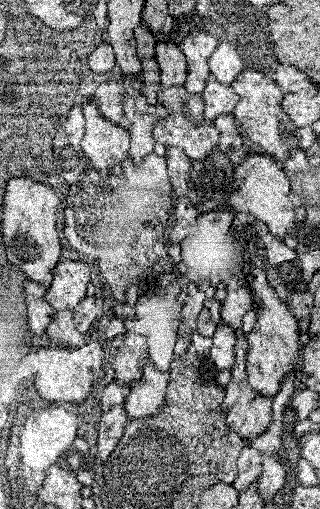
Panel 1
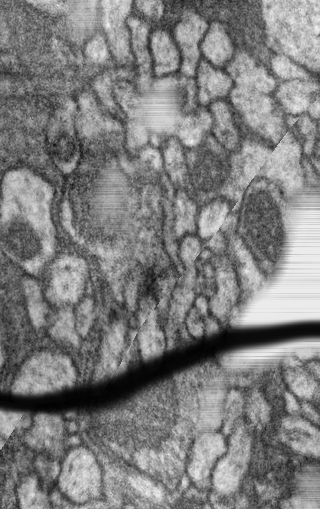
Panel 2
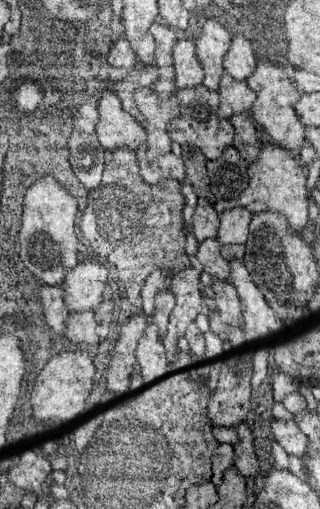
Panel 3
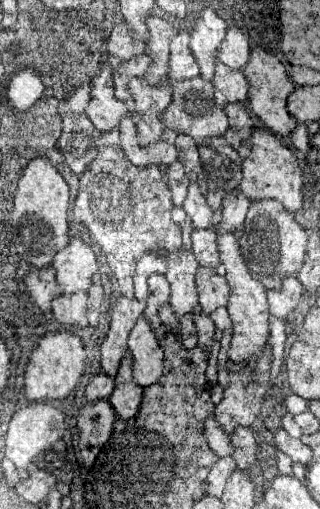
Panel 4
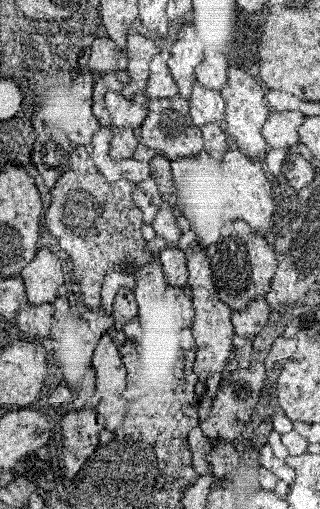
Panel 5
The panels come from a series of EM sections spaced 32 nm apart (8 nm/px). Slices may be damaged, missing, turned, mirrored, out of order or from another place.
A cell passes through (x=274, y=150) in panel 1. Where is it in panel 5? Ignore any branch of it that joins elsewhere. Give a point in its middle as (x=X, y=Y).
(x=246, y=110)

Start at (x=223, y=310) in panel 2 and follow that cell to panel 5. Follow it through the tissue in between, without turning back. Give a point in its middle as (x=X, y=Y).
(x=178, y=309)

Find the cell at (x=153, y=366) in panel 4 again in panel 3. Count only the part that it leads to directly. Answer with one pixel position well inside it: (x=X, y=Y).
(x=150, y=354)

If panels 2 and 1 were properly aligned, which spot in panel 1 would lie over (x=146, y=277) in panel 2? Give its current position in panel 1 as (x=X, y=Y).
(x=146, y=276)

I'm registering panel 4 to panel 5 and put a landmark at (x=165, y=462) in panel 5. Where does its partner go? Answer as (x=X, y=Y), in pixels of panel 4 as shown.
(x=181, y=448)

